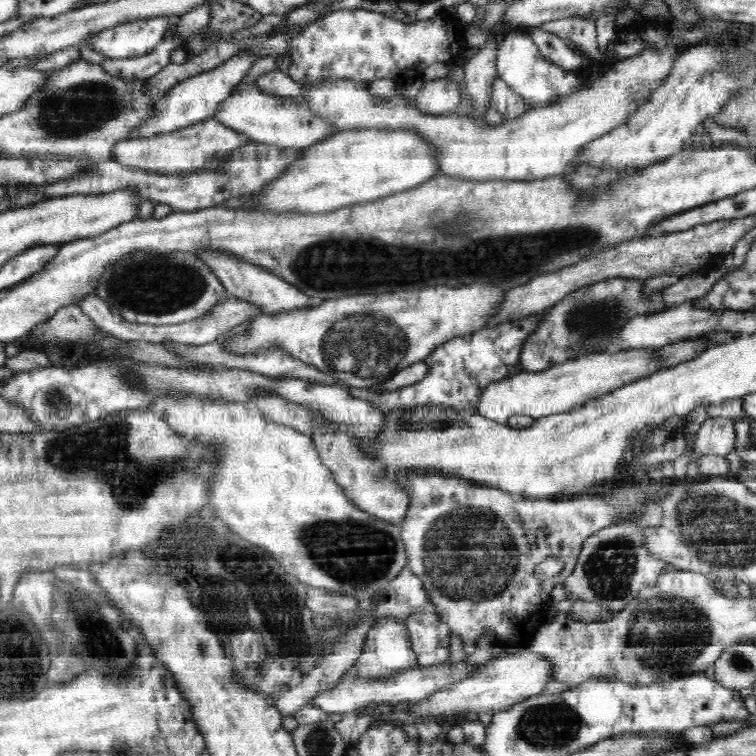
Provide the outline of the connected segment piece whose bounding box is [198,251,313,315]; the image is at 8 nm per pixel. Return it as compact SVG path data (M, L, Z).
M209 251L199 253L198 257L215 272L226 295L255 304L262 314L286 314L290 311L307 310L313 307L312 297L305 295L299 288L296 288L296 285L288 283L265 268L244 262L232 255L209 254Z

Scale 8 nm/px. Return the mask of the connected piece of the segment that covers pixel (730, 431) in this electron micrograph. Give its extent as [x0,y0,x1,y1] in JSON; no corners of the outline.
[693,417,736,457]

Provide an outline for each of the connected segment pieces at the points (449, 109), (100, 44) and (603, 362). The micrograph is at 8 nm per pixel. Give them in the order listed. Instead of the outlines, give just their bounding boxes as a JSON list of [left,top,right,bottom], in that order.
[[415,77,461,114],[92,16,174,58],[476,348,666,423]]

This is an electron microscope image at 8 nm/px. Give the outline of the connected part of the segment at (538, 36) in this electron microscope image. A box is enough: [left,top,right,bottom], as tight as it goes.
[527,27,586,71]

